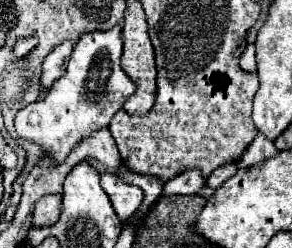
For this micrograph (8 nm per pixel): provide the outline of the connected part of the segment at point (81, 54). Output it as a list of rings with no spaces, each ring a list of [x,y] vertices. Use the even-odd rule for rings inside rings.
[[[114,26],[106,32],[96,30],[82,34],[74,46],[64,76],[54,82],[48,96],[42,102],[34,102],[18,112],[16,132],[22,138],[38,142],[42,150],[54,158],[54,162],[62,162],[68,152],[82,142],[82,138],[108,126],[112,116],[134,94],[136,84],[122,70],[120,56],[120,26]]]

